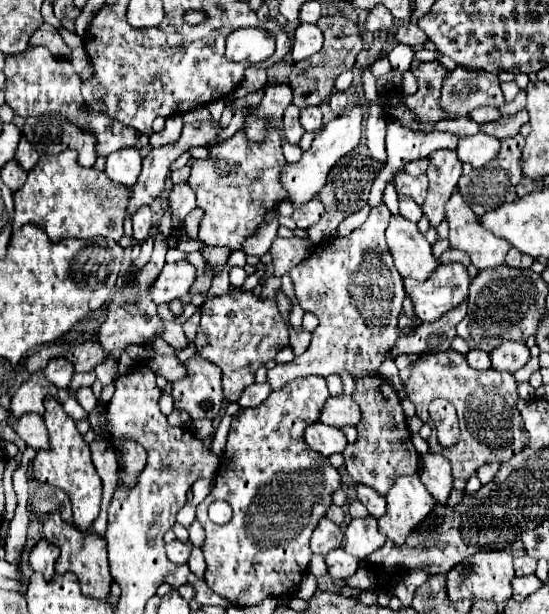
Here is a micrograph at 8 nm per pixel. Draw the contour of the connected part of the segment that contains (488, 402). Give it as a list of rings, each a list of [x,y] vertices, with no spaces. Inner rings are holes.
[[[448,349],[440,355],[428,353],[414,365],[410,379],[406,381],[406,397],[414,403],[416,417],[420,417],[430,427],[432,427],[432,419],[428,415],[428,403],[432,399],[444,397],[456,407],[458,419],[460,419],[460,433],[462,433],[460,441],[454,447],[444,449],[438,445],[434,431],[426,439],[430,453],[446,455],[446,459],[452,465],[454,479],[458,479],[458,477],[470,479],[470,475],[478,467],[482,467],[490,461],[506,463],[516,453],[520,453],[528,443],[522,415],[516,409],[516,403],[520,399],[518,391],[516,391],[516,379],[510,373],[502,373],[502,371],[494,371],[494,369],[488,369],[484,373],[476,371],[466,363],[464,355],[460,355],[452,349]],[[466,401],[468,401],[468,419],[464,417]]]

